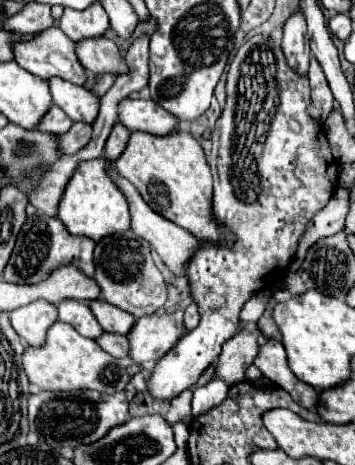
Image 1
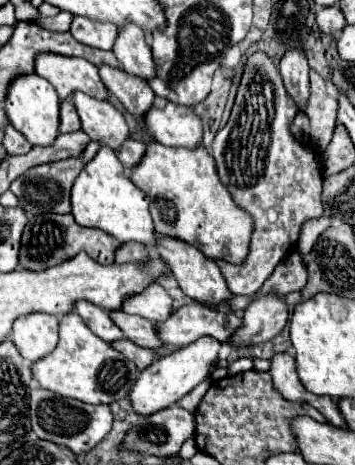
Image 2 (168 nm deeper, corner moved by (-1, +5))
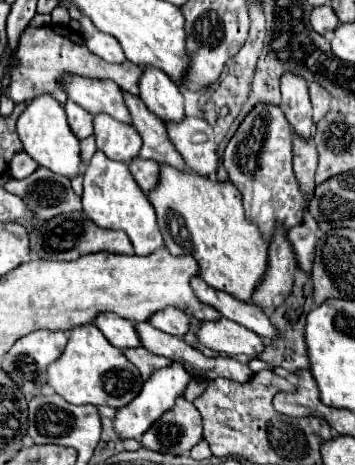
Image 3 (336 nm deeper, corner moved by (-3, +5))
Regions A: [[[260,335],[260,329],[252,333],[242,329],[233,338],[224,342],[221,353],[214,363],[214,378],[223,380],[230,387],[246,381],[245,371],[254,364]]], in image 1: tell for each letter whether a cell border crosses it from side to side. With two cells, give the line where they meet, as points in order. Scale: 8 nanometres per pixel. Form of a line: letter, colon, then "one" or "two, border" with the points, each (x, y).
A: one

